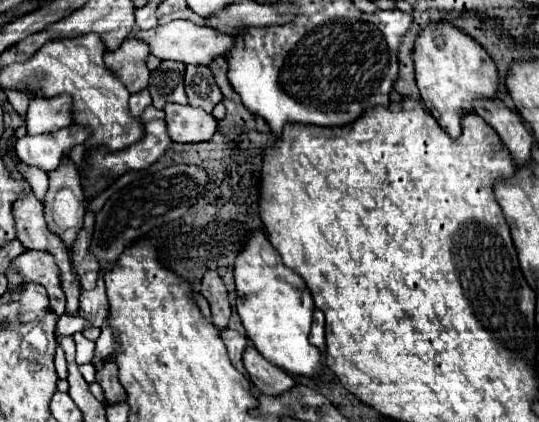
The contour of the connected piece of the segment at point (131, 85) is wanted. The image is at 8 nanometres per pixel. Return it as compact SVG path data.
M128 37L116 51L108 51L104 55L104 65L110 69L130 93L140 93L148 87L150 71L144 63L148 57L146 43Z

